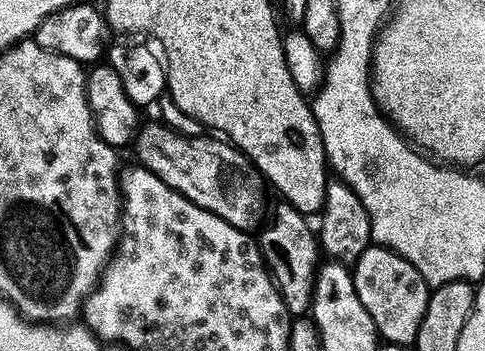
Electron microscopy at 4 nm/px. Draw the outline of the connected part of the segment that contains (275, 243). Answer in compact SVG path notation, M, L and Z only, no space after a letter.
M282 202L279 205L277 209L276 207L273 209L274 218L270 228L263 232L258 244L264 263L283 296L289 315L302 318L311 313L316 276L322 260L321 245L317 233L311 230L305 215L298 213L288 203Z

